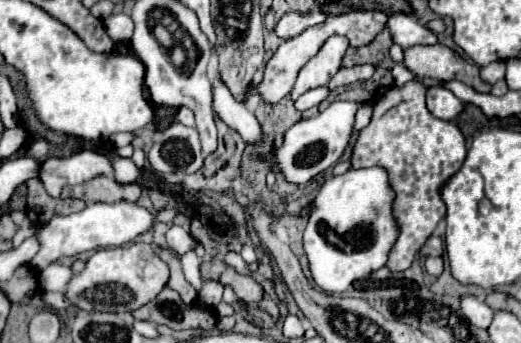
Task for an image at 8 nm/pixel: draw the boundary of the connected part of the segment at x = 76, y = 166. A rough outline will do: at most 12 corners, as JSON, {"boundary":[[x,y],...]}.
{"boundary":[[81,150],[47,158],[39,178],[53,198],[101,174],[113,176],[107,156]]}

